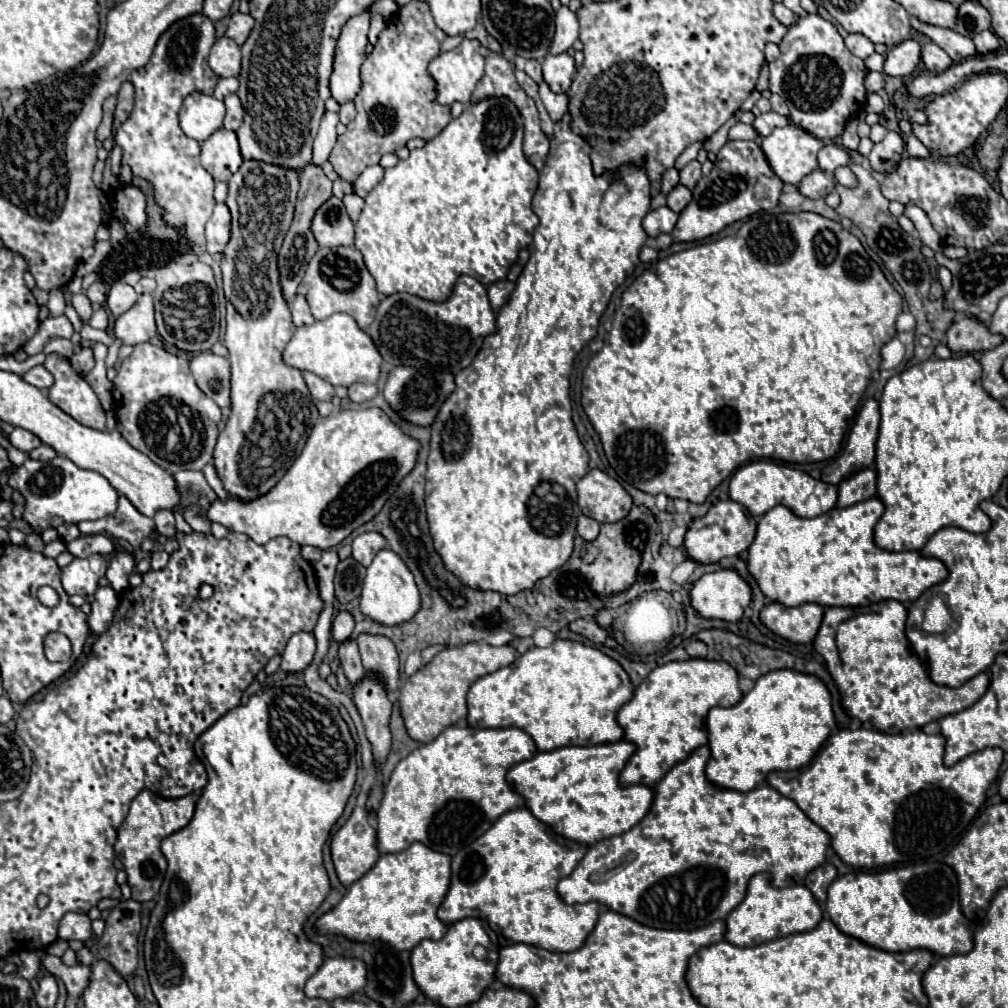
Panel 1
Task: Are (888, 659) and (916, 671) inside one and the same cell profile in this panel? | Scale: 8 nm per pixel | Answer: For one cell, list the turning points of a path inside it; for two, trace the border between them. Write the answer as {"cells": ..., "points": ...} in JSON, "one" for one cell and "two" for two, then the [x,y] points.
{"cells":"one","points":[[903,666]]}

